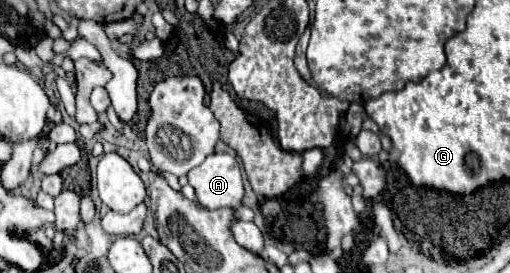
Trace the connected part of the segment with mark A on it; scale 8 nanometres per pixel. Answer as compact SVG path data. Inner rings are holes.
M214 153L188 173L196 199L206 209L238 207L244 197L244 183L238 161L230 153Z

